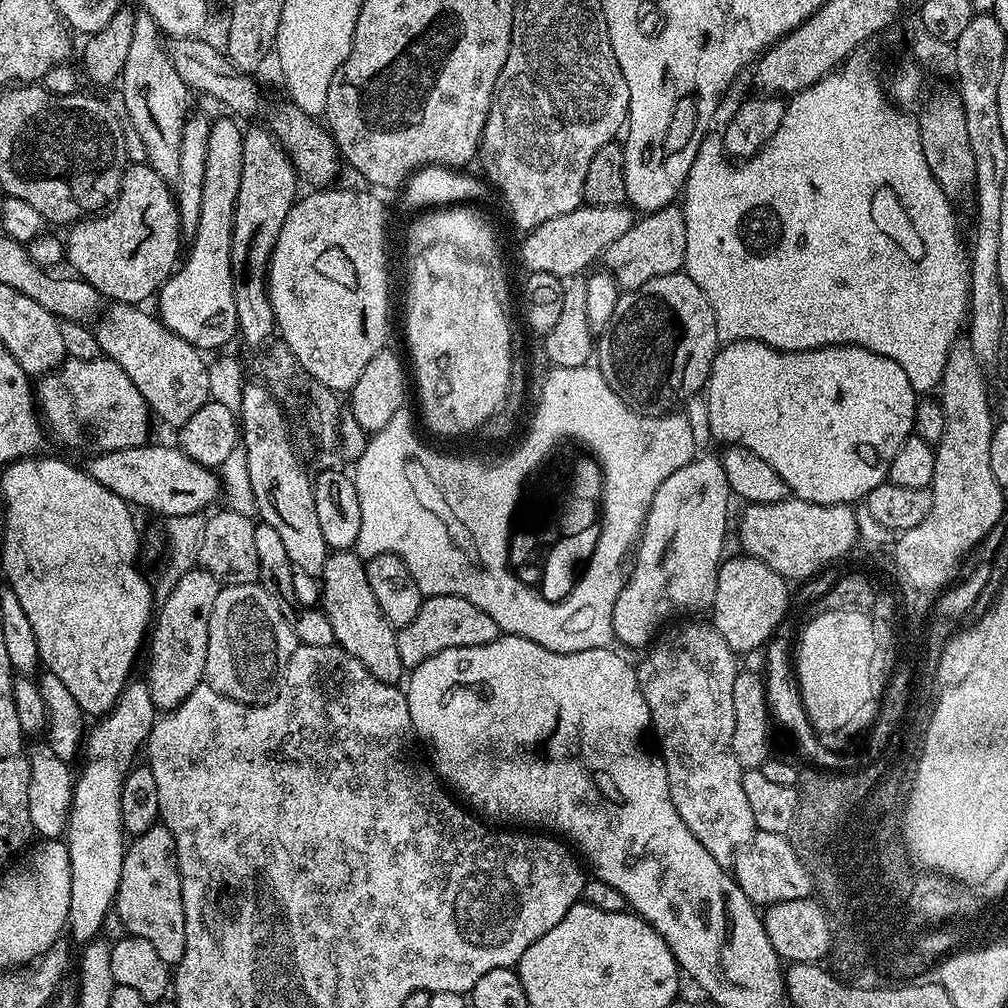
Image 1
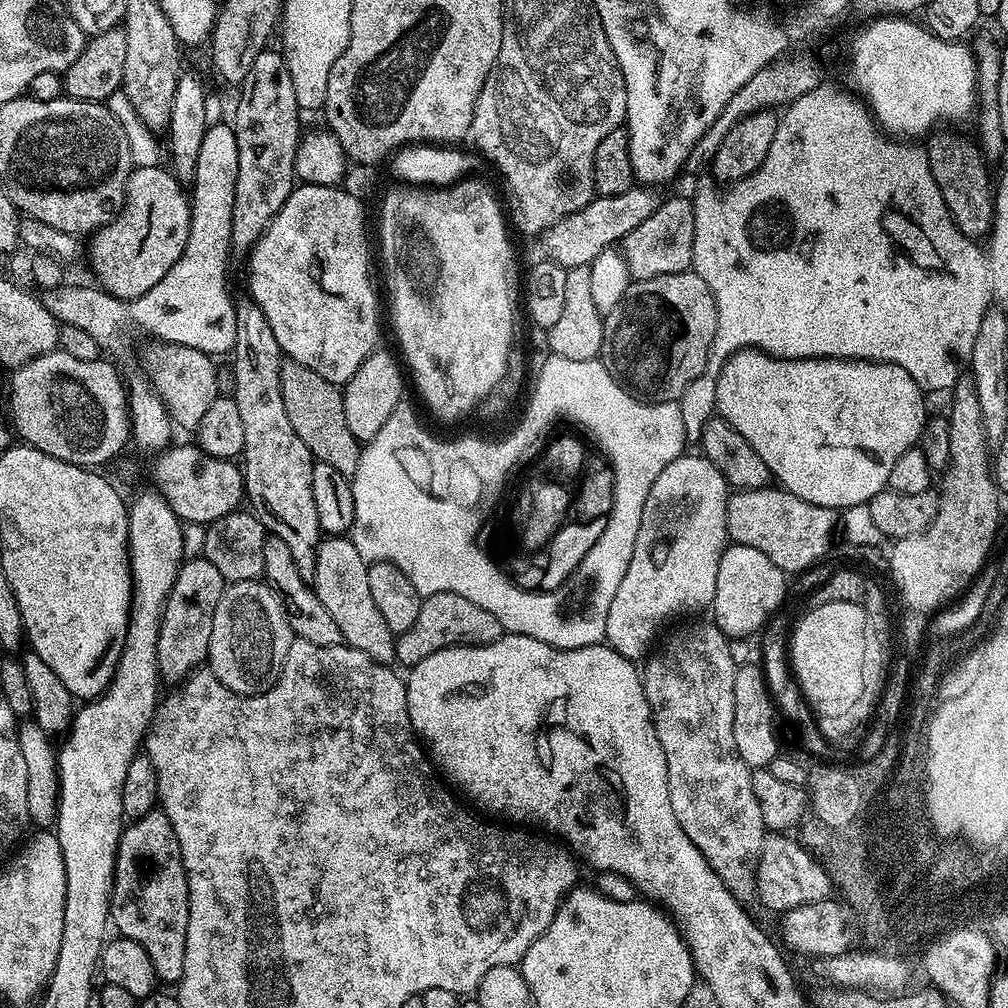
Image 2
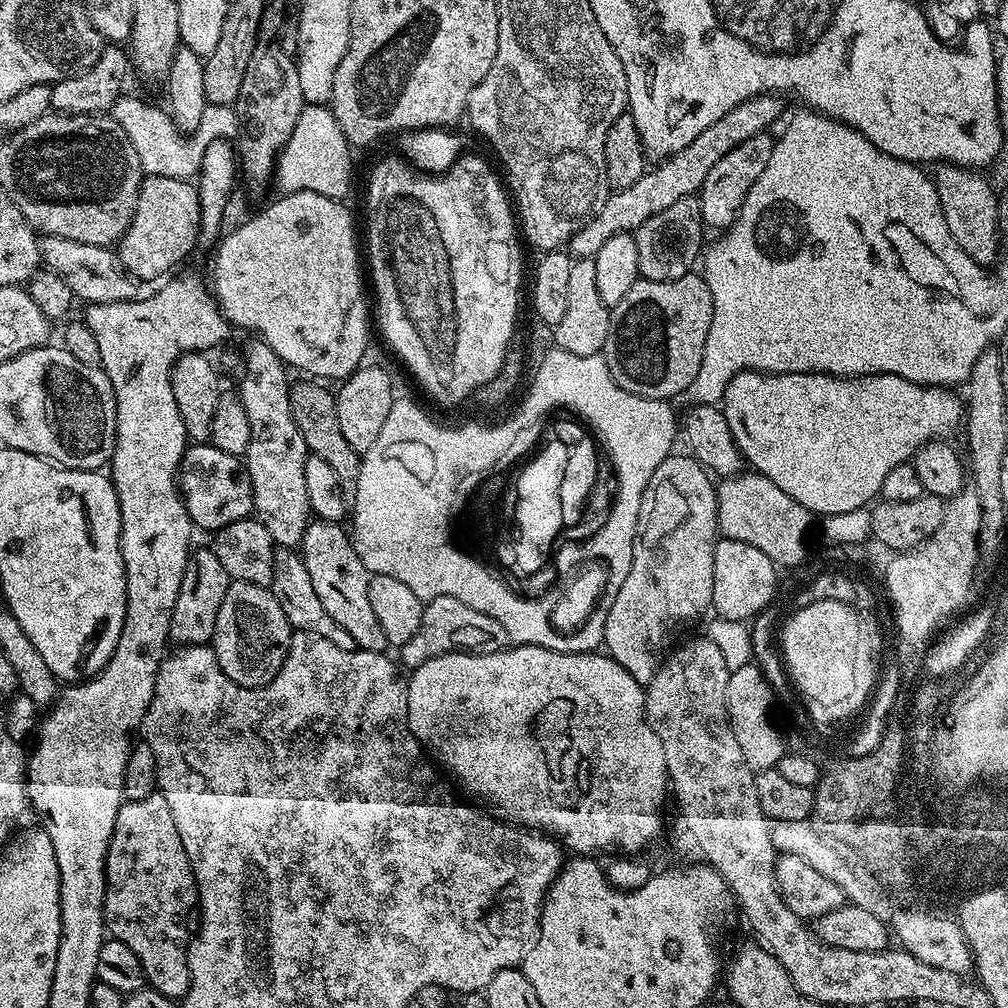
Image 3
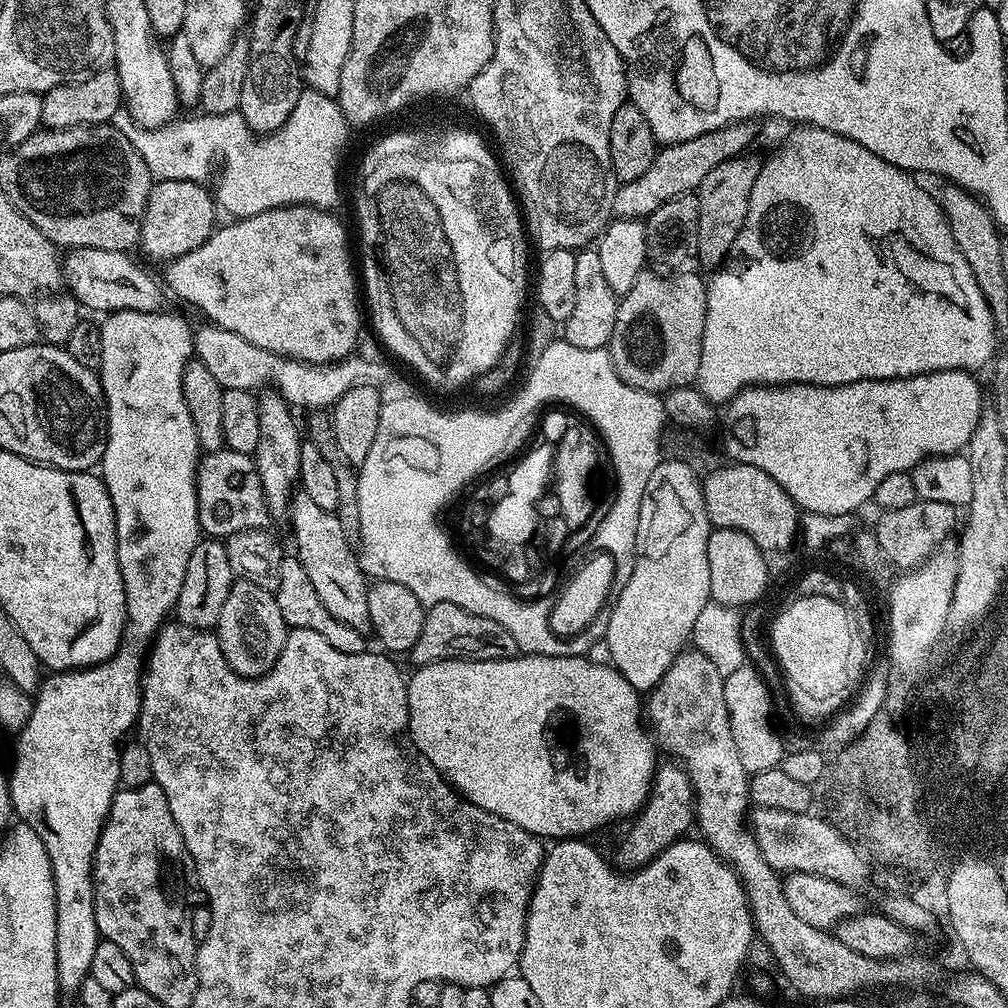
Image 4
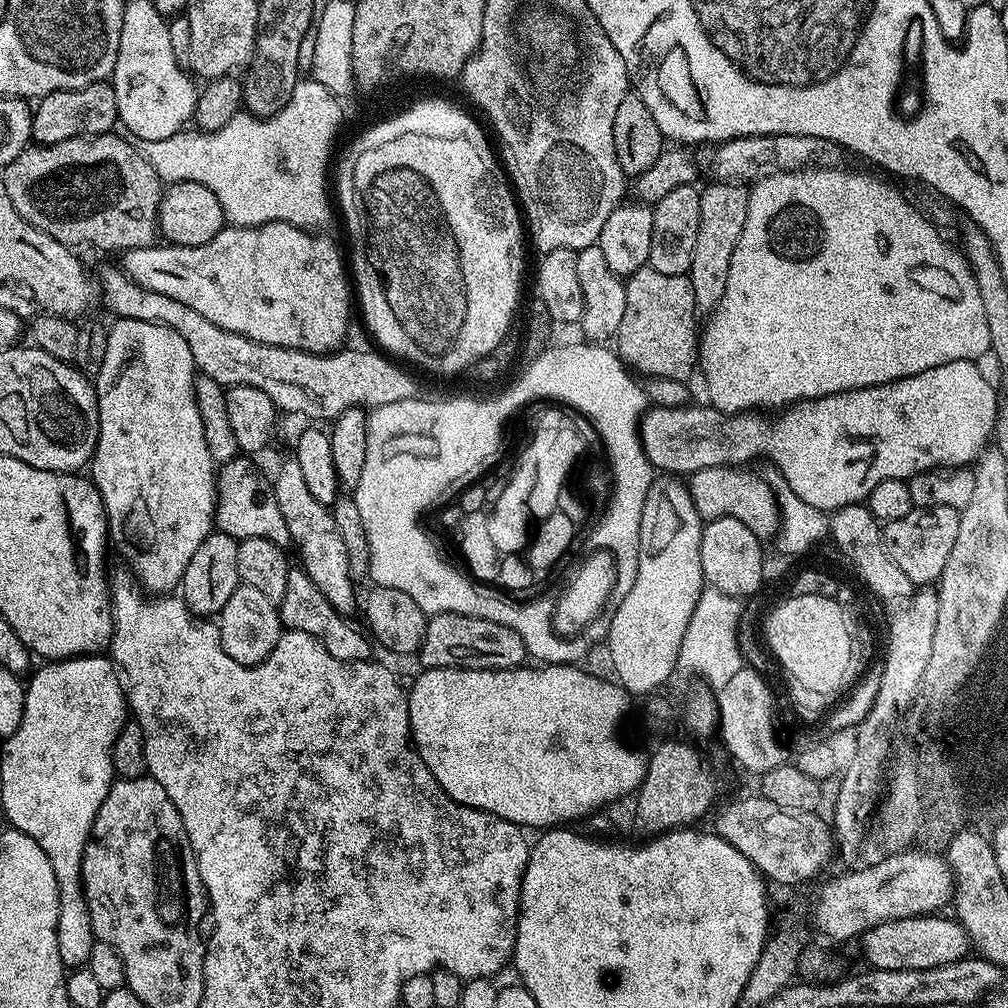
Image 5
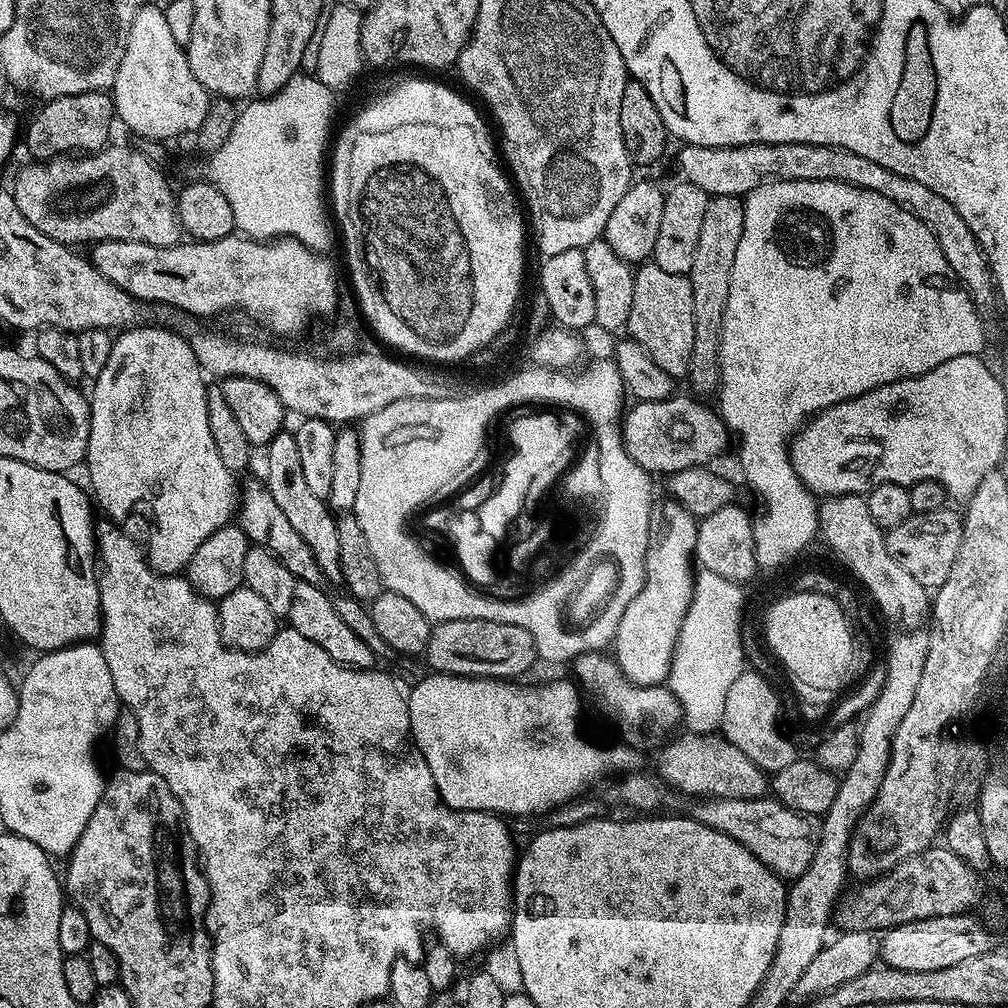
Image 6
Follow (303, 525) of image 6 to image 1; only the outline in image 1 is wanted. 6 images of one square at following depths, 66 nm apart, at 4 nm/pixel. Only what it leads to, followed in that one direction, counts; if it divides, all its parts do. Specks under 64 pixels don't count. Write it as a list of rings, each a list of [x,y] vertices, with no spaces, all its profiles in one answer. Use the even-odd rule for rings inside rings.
[[[332,550],[325,558],[322,575],[324,582],[324,604],[322,610],[328,616],[330,630],[334,630],[334,641],[346,654],[358,658],[374,678],[387,684],[399,685],[406,669],[402,658],[398,658],[397,629],[384,617],[366,582],[365,561],[352,550]]]

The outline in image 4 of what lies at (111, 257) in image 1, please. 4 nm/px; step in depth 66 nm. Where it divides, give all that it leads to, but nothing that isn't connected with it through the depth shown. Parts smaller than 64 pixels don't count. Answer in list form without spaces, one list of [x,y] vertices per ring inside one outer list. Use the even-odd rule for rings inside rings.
[[[162,180],[153,183],[148,205],[144,211],[144,221],[140,224],[139,251],[144,251],[152,260],[167,262],[182,254],[190,254],[194,250],[198,250],[198,246],[202,246],[202,242],[211,238],[212,233],[218,227],[218,221],[216,221],[218,205],[213,193],[209,189],[207,192],[204,187],[203,183],[194,180]]]

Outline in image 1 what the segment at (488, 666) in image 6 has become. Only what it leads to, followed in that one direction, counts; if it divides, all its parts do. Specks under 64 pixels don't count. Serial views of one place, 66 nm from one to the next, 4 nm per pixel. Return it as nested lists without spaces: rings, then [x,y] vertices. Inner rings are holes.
[[[429,596],[421,599],[420,609],[414,618],[397,631],[398,658],[402,658],[405,669],[411,670],[442,650],[482,646],[494,642],[500,635],[502,629],[497,626],[496,620],[478,610],[474,602],[461,596]]]

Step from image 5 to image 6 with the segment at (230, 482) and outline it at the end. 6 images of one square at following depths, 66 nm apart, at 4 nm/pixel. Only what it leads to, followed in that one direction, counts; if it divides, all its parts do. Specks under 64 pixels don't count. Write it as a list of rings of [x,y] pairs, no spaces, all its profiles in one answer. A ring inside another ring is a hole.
[[[262,482],[248,484],[245,488],[243,485],[239,489],[238,527],[248,535],[249,541],[253,545],[279,556],[282,566],[286,566],[286,570],[290,570],[290,574],[294,574],[297,580],[318,585],[325,583],[325,574],[314,562],[314,554],[310,554],[310,546],[306,546],[306,542],[302,542],[302,537],[294,530],[294,526],[290,526],[290,522],[283,516],[281,508],[275,504],[270,490]]]

